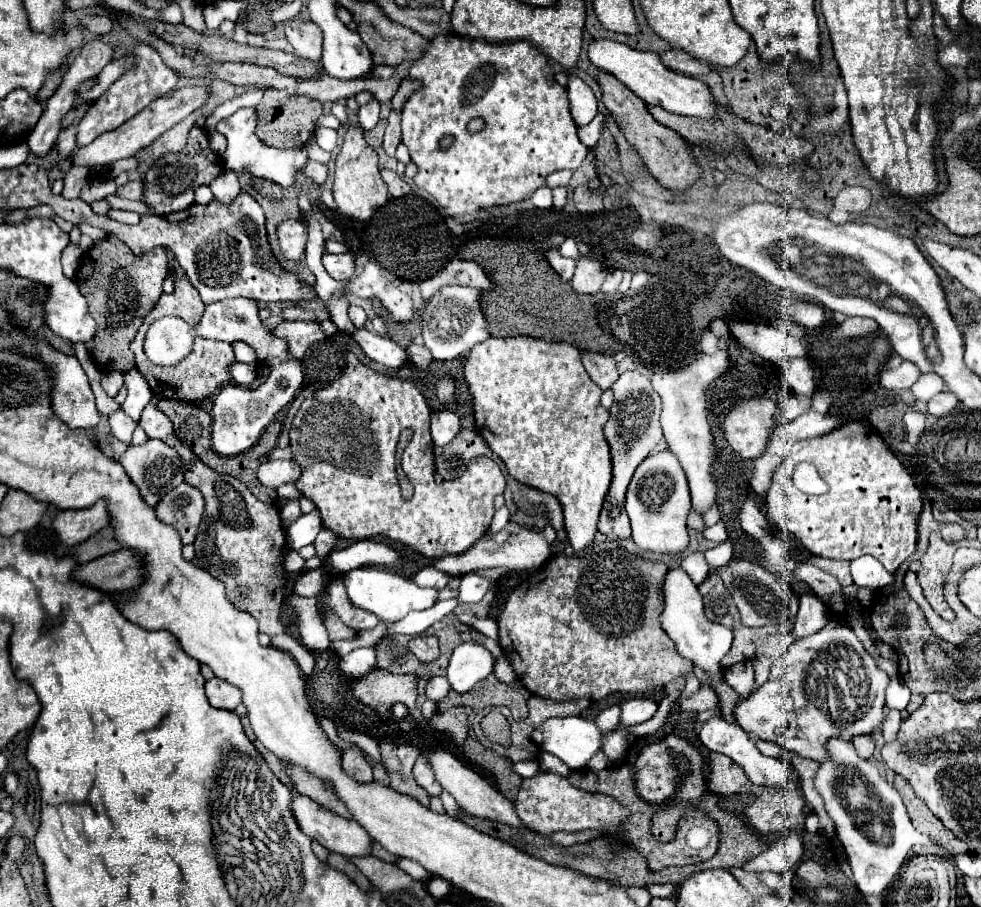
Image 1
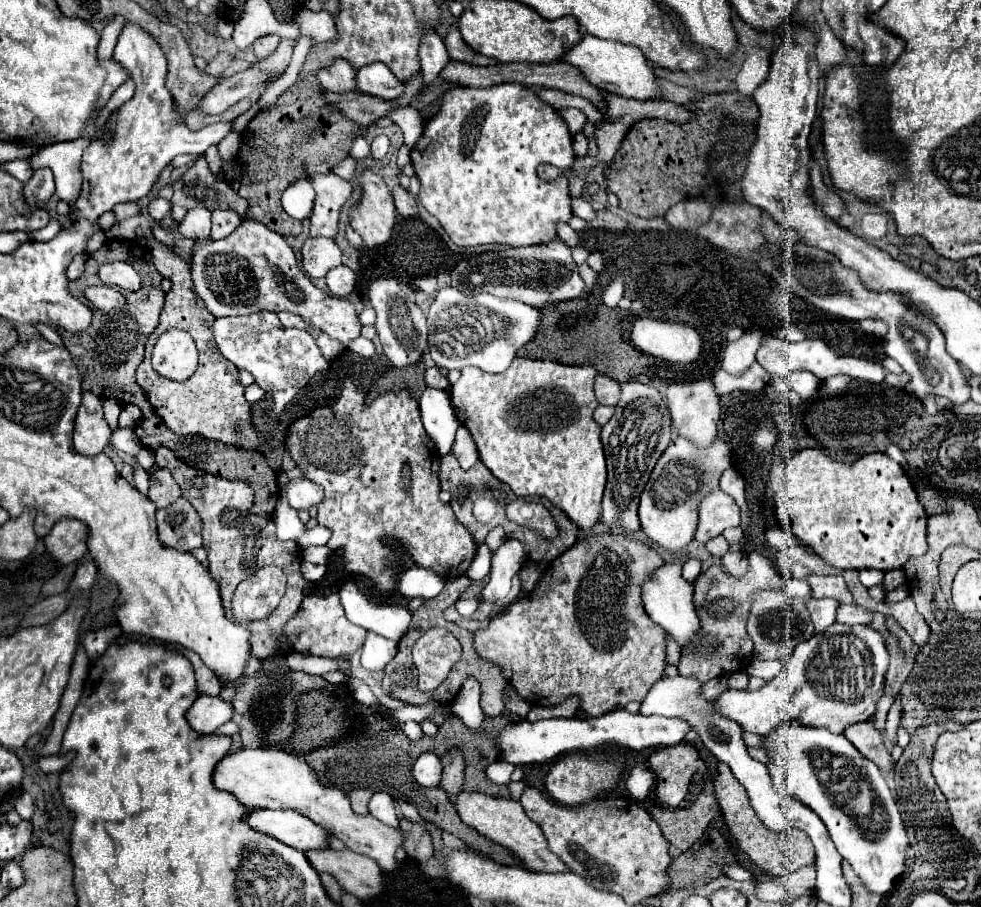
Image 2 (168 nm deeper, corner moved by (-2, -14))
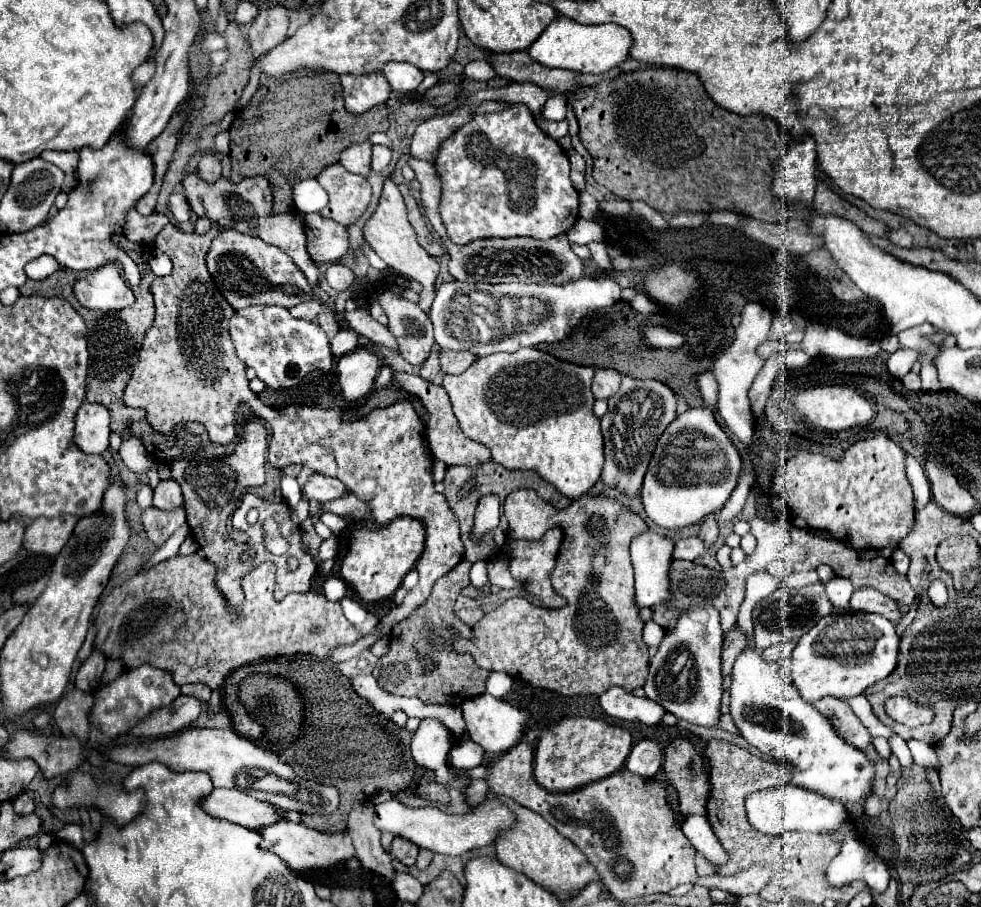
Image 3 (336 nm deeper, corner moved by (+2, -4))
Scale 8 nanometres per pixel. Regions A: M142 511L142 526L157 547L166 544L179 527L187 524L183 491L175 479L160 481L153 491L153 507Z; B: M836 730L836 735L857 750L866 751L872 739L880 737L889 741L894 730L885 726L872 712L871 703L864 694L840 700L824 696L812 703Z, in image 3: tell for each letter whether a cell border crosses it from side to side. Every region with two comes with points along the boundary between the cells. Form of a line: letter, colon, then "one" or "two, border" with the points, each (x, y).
A: two, border (153, 507), (163, 510), (176, 507), (183, 508)
B: two, border (844, 700), (858, 719), (872, 738)

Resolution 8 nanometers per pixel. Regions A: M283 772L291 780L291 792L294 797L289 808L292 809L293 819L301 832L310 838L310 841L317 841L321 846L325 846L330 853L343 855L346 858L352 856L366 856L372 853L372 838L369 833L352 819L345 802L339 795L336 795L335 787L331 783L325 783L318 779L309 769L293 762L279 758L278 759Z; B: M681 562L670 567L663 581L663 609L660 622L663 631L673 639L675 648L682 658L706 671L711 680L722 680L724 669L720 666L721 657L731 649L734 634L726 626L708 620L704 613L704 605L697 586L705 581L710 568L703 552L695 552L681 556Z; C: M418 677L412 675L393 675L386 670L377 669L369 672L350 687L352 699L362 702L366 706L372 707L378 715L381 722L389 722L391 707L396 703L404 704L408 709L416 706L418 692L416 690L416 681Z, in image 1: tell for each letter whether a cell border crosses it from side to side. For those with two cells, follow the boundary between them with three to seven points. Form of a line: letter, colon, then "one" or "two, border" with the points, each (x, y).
A: two, border (294, 795), (304, 795), (330, 811), (347, 819), (352, 819)
B: two, border (678, 564), (688, 575), (696, 586)
C: one

